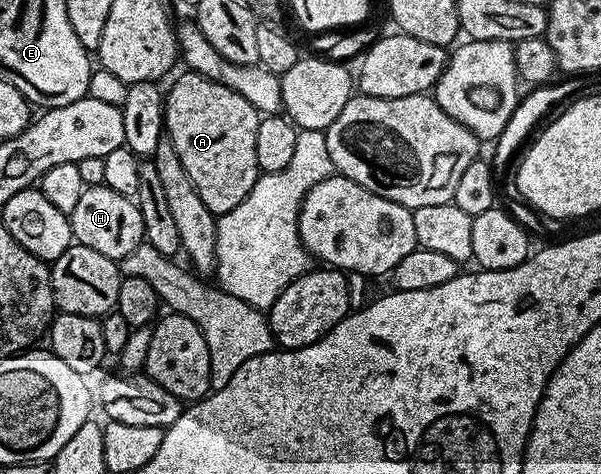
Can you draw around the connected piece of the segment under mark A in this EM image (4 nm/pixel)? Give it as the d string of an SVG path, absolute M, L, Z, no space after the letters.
M184 73L172 88L167 88L164 101L167 138L171 139L178 157L182 157L182 165L186 165L186 173L190 173L190 181L194 181L202 201L206 201L212 214L217 217L234 209L234 205L243 201L256 184L258 168L254 153L254 137L258 137L261 118L260 112L254 109L254 105L250 105L250 101L246 101L246 97L201 75Z

